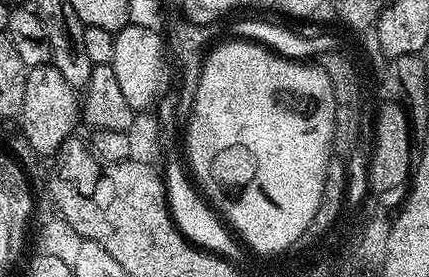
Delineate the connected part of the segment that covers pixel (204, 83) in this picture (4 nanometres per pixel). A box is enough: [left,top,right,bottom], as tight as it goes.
[188,40,339,248]

